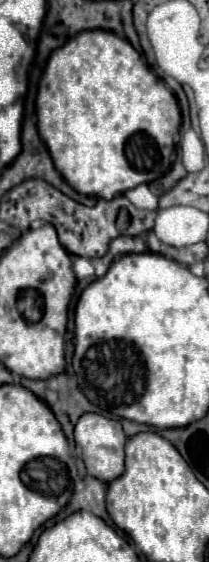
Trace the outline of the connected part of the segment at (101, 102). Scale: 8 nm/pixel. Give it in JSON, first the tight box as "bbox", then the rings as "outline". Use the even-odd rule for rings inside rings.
{"bbox":[36,29,180,199],"outline":[[[92,29],[78,33],[52,51],[38,85],[36,115],[38,133],[46,143],[56,169],[78,193],[110,199],[140,183],[160,179],[172,165],[174,135],[180,127],[180,107],[166,83],[156,77],[146,67],[140,53],[116,33]]]}

